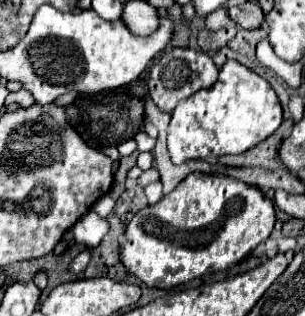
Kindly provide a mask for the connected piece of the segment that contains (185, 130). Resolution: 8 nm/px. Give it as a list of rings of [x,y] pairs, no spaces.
[[[227,61],[209,93],[193,93],[181,101],[171,115],[167,129],[167,149],[175,165],[207,155],[241,155],[273,135],[283,121],[281,103],[271,85],[237,61]]]

